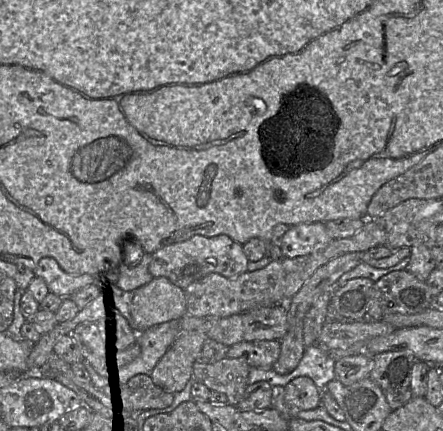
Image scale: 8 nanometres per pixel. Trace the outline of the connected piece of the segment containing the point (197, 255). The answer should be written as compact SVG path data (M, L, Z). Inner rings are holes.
M195 235L190 239L165 245L150 255L149 272L153 277L167 277L172 283L186 289L191 283L211 273L217 273L227 278L234 278L248 269L249 259L243 245L228 235L206 237Z

